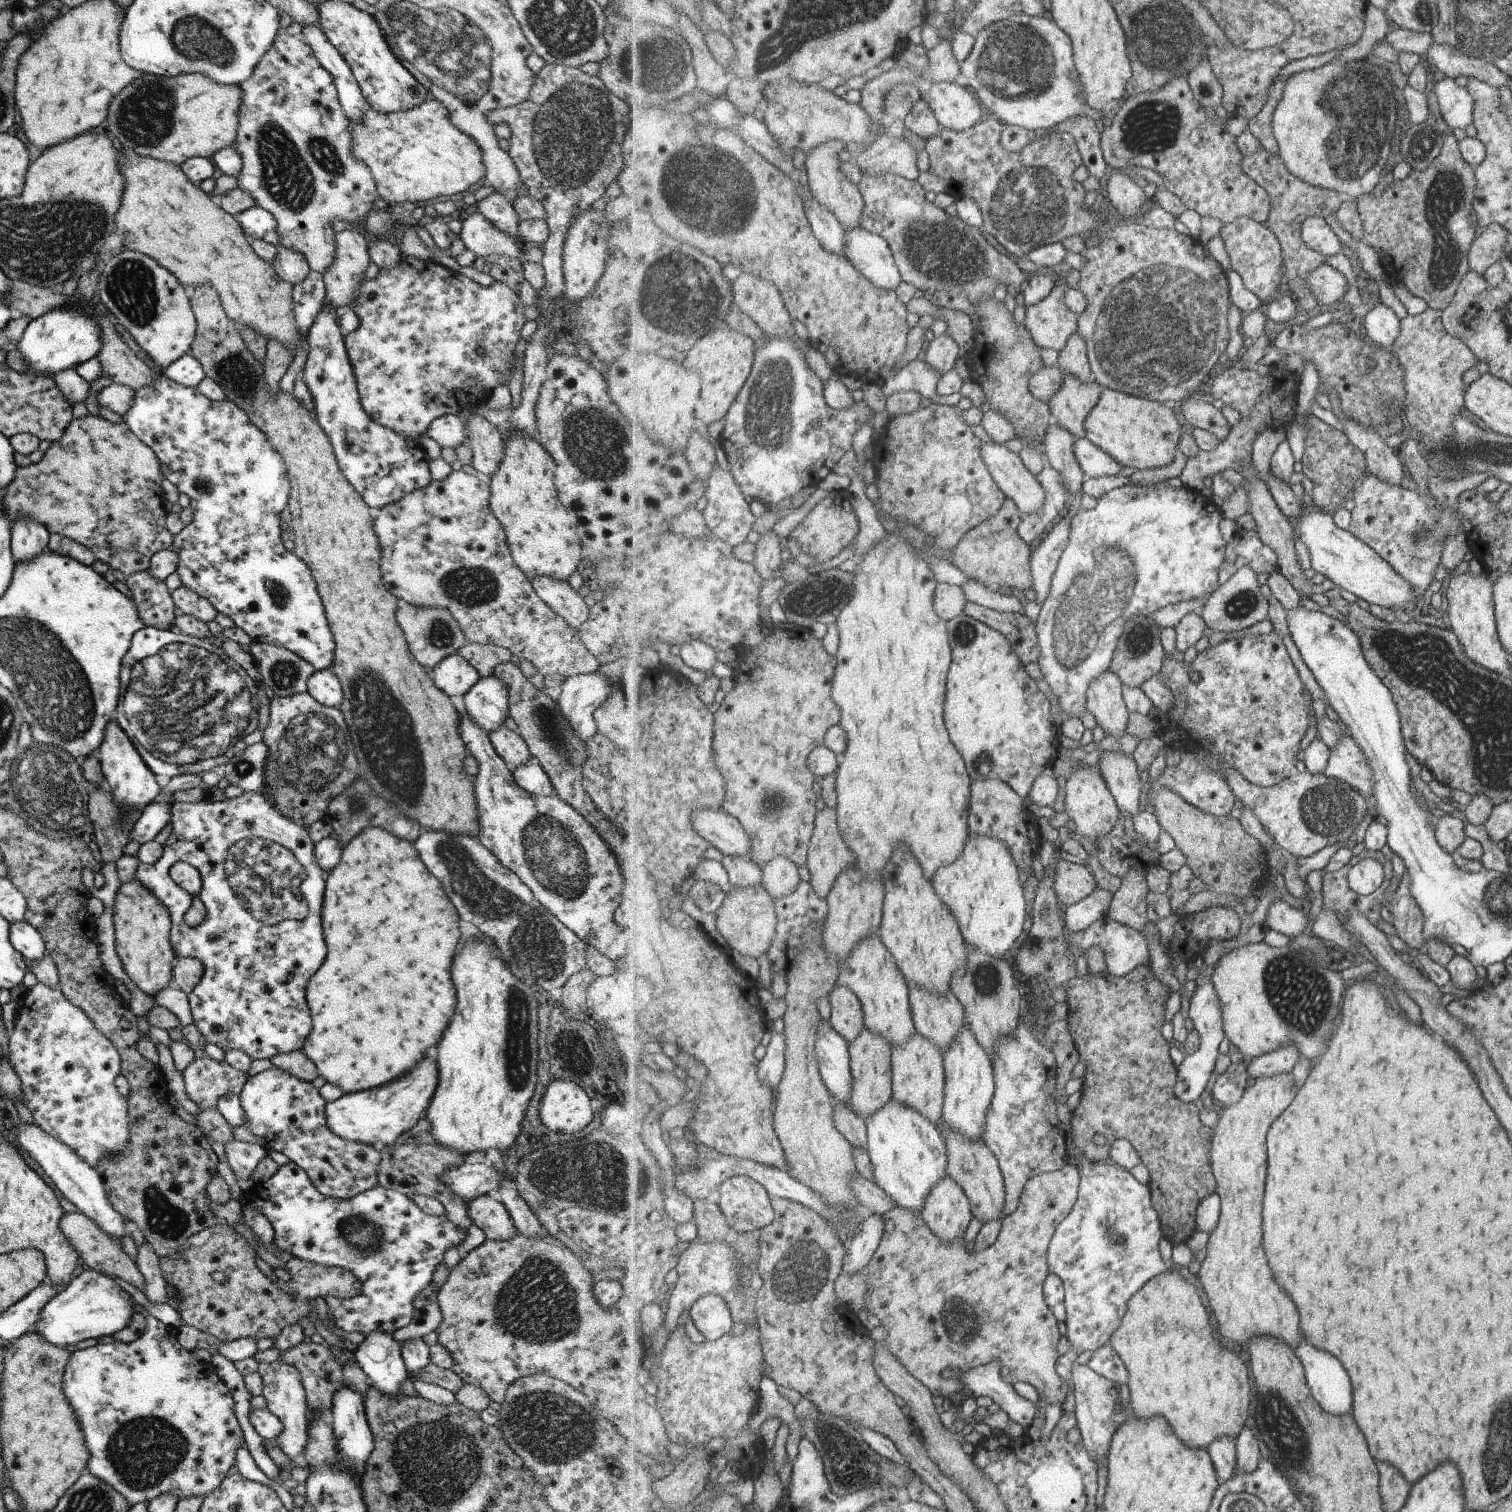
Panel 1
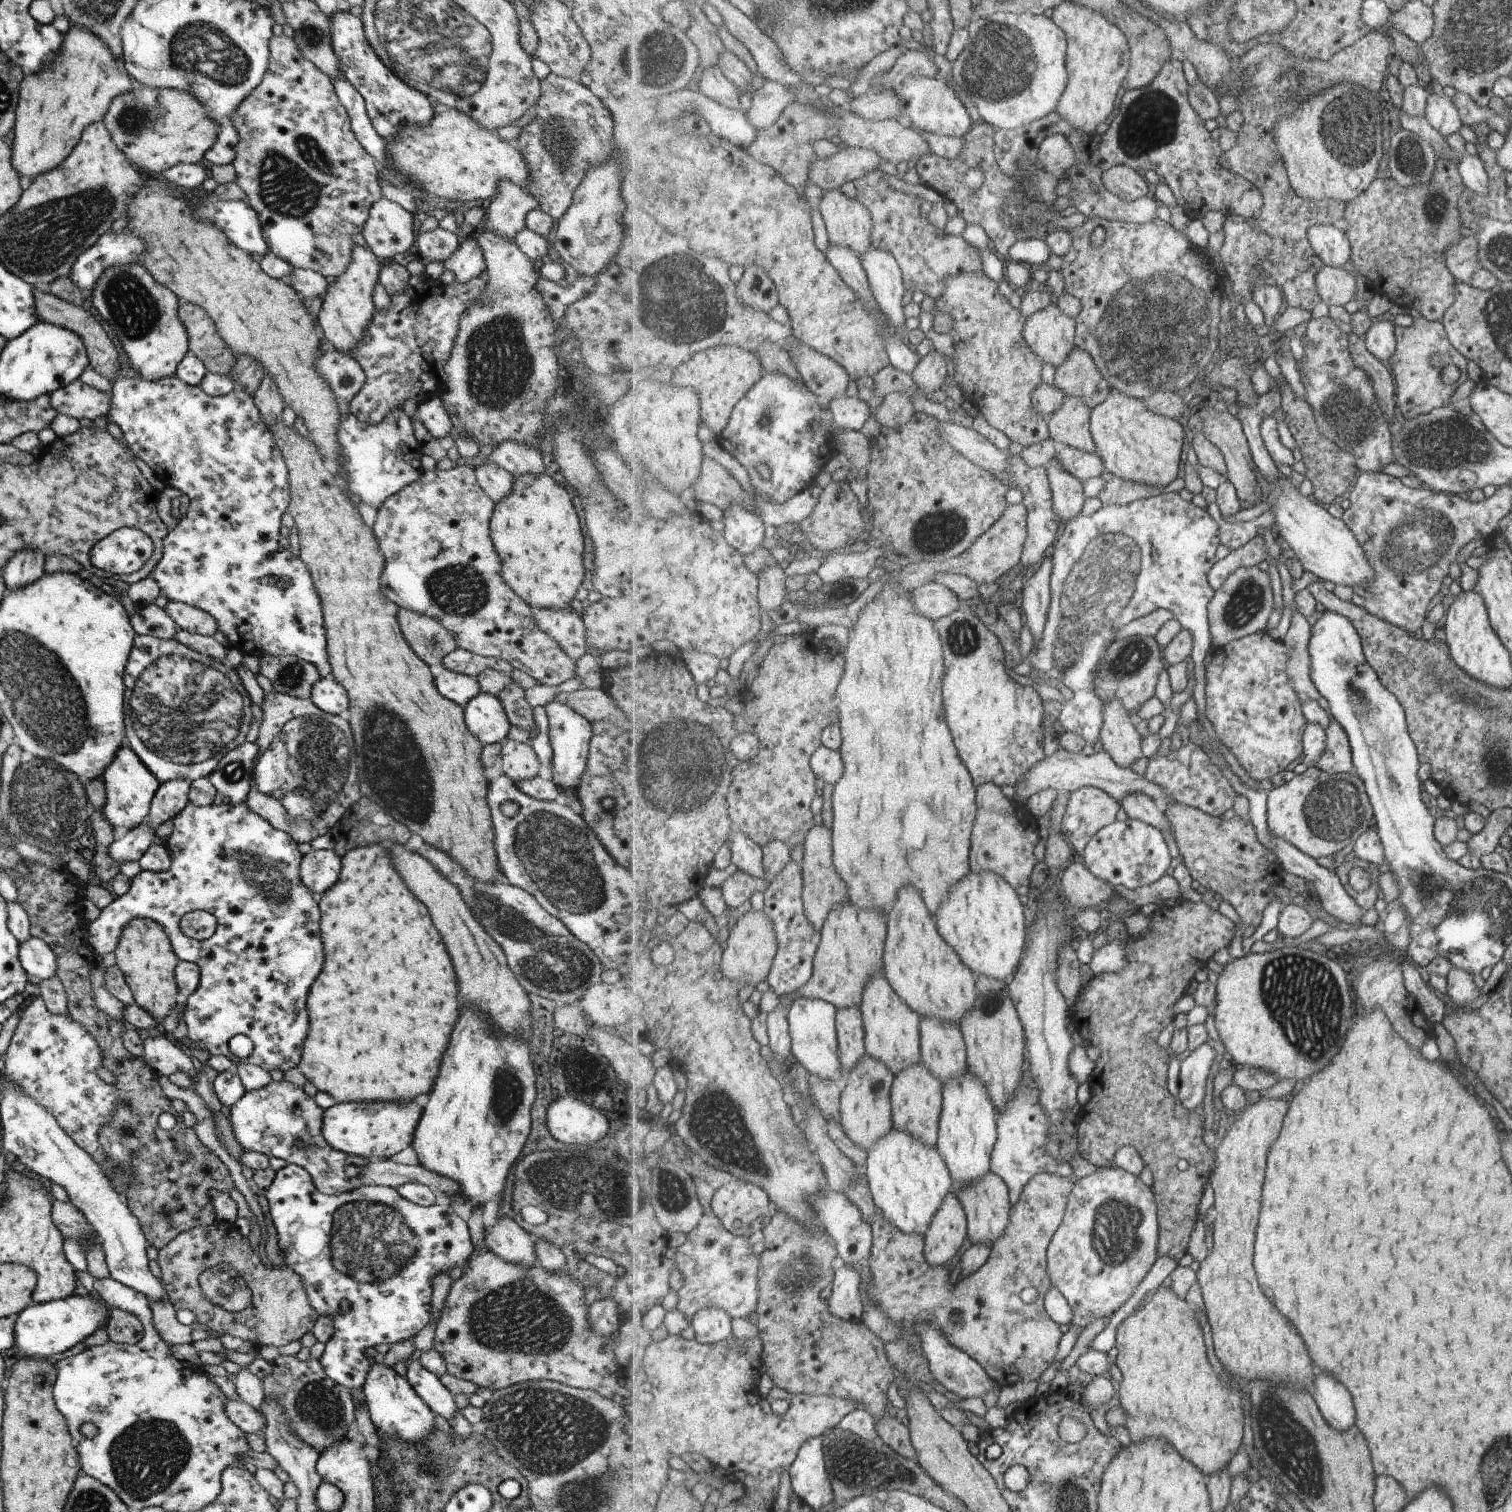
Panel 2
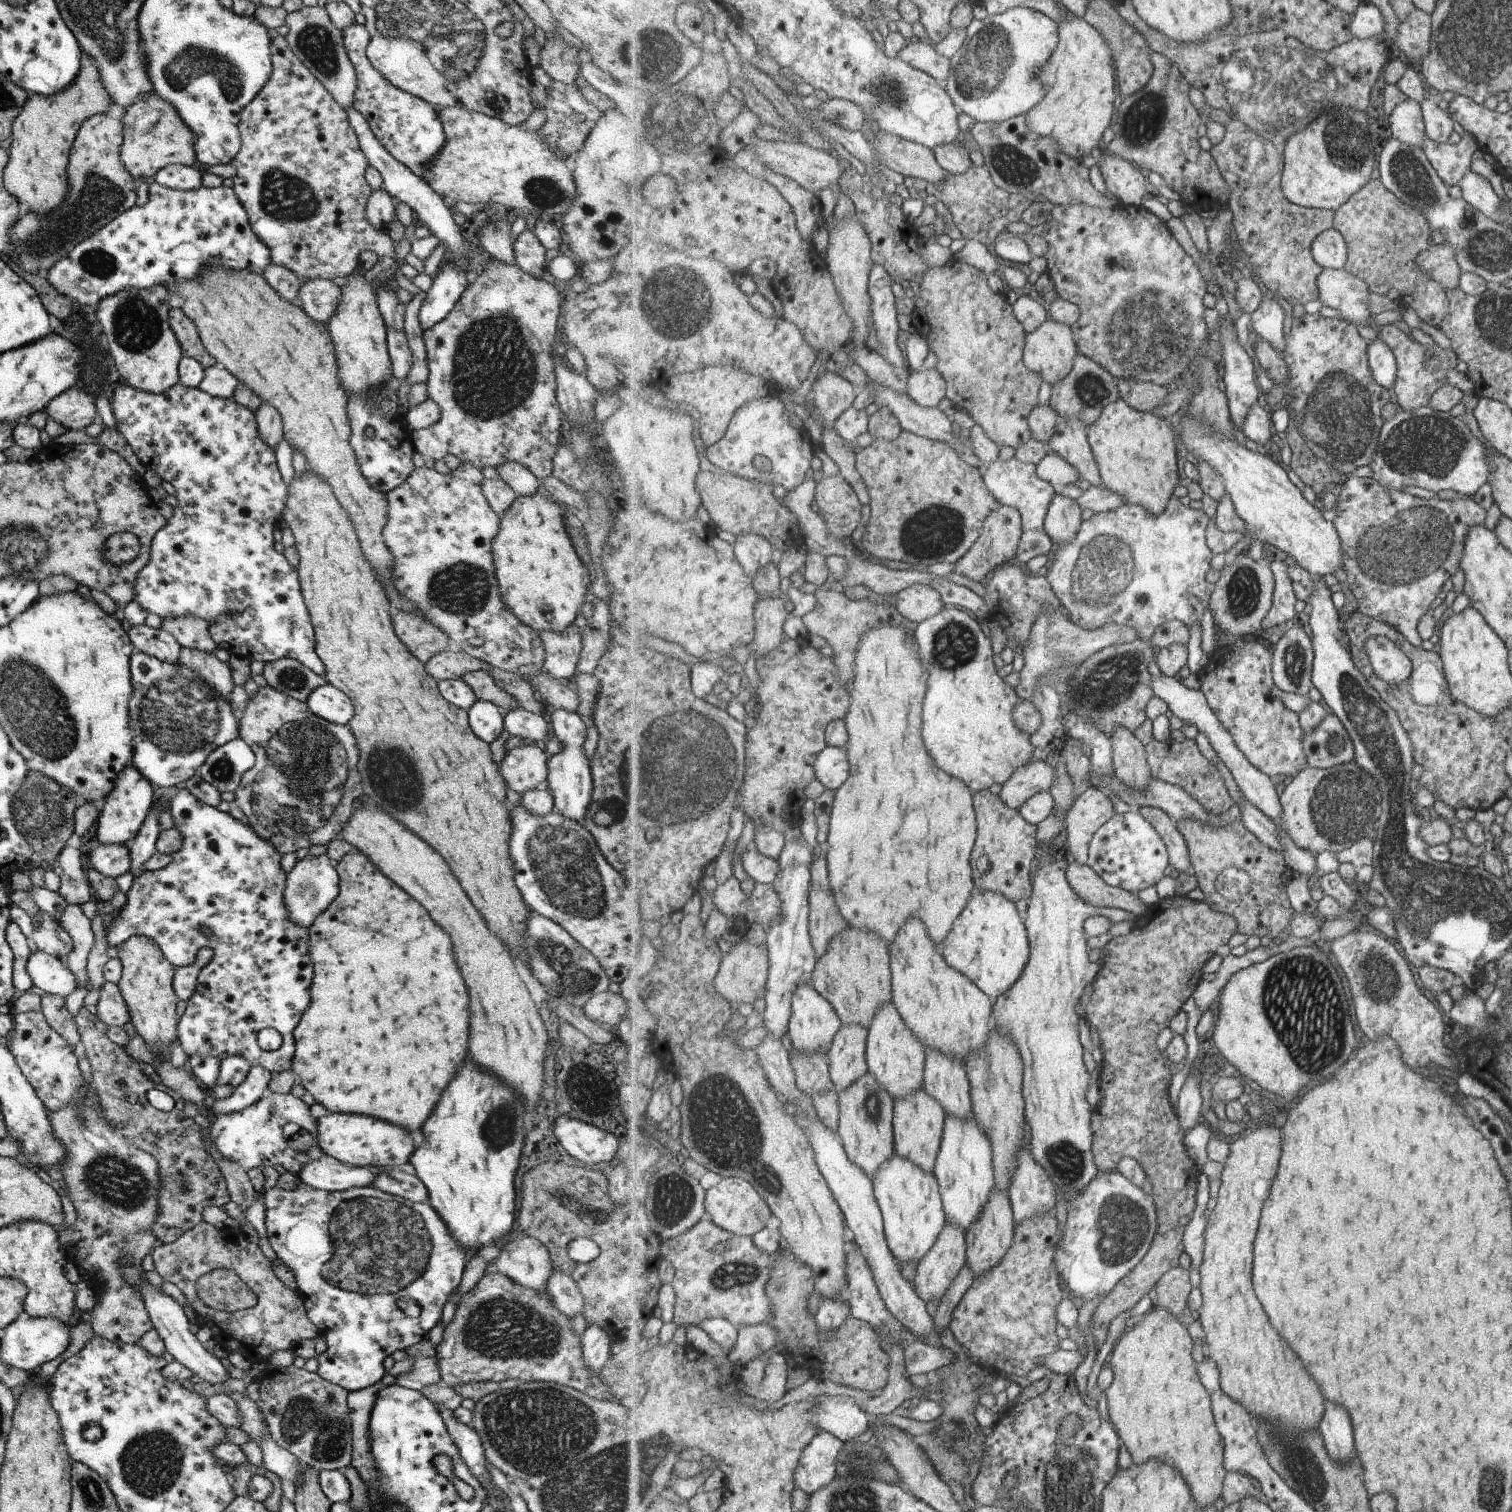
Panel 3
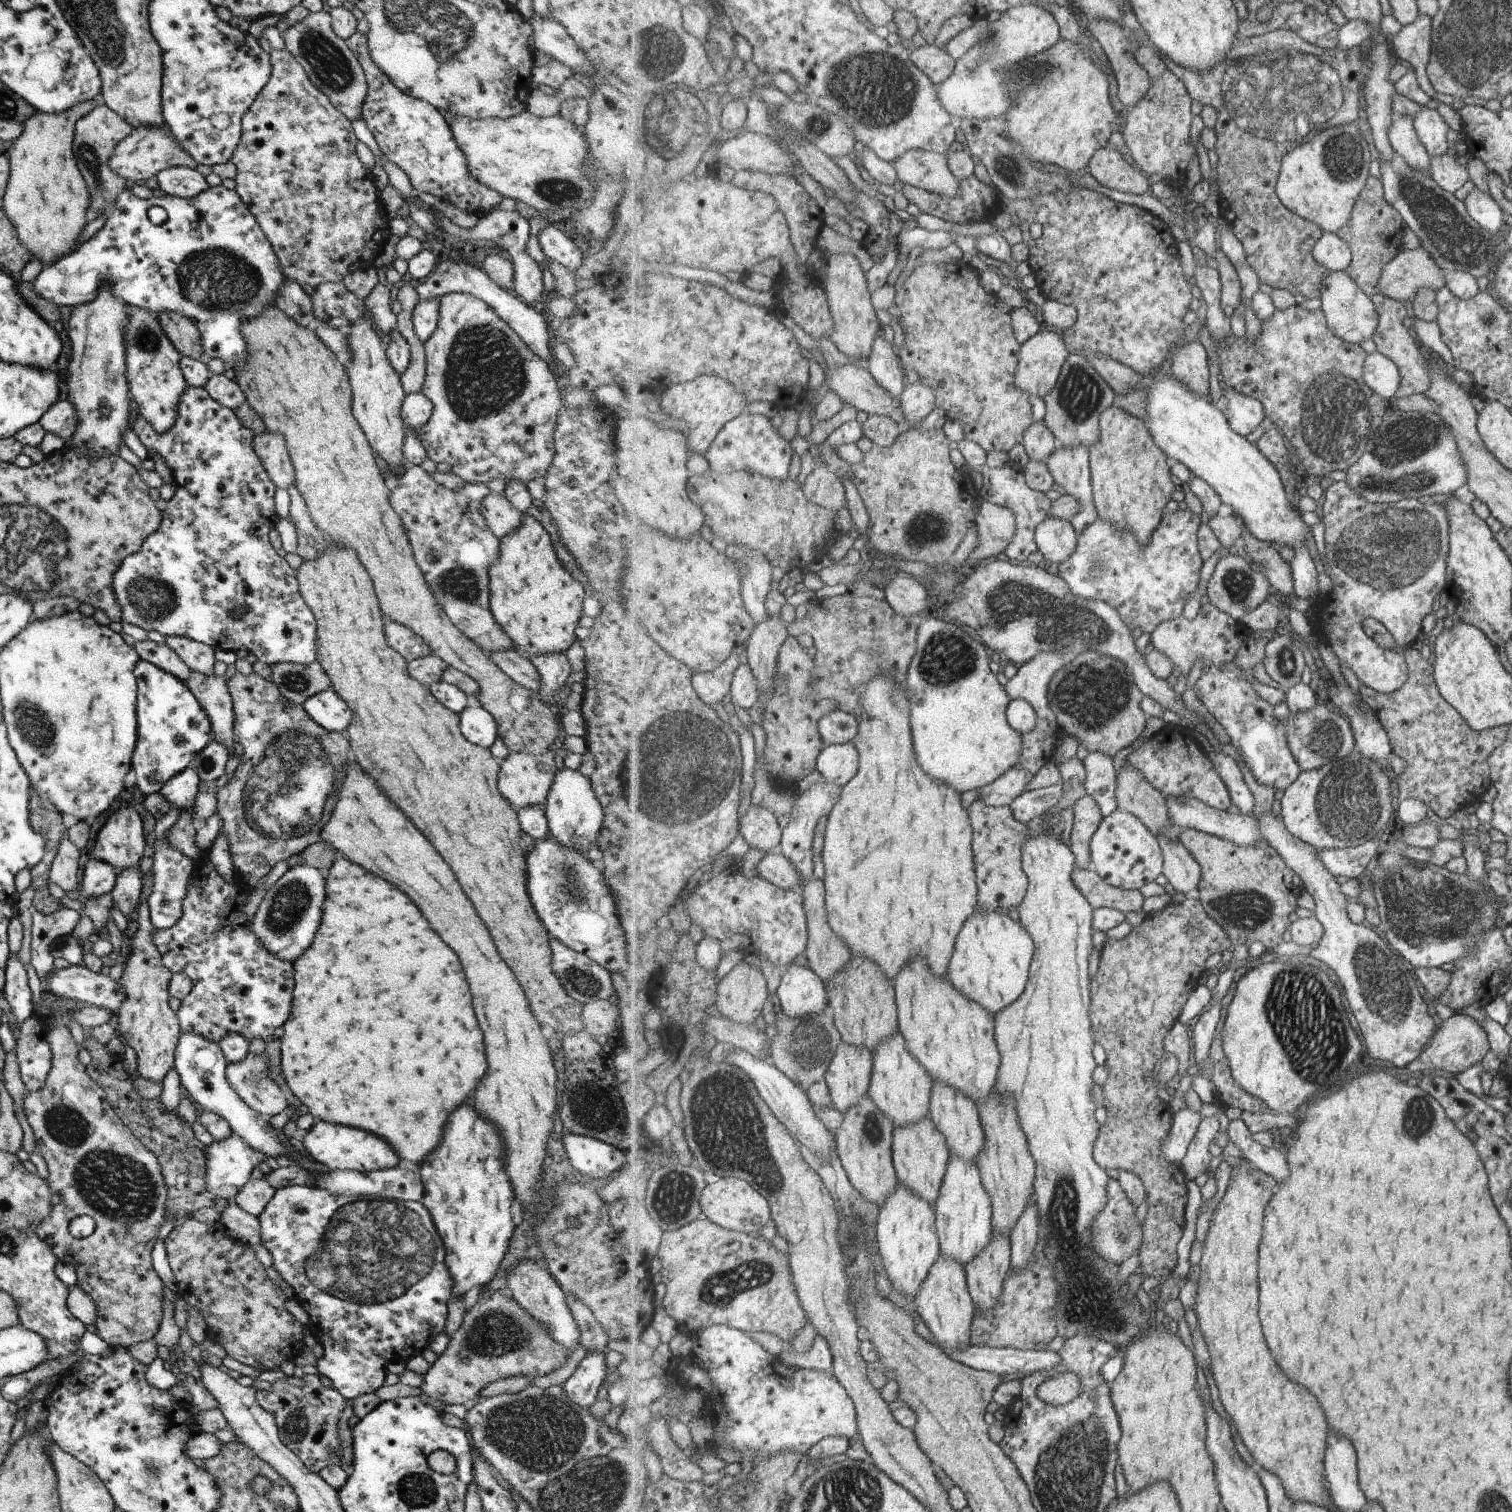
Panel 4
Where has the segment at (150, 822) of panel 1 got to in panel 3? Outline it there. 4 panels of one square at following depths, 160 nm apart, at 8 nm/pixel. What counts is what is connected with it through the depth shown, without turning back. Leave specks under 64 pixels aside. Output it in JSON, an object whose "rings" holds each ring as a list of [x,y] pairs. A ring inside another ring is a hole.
{"rings":[[[96,844],[88,854],[89,864],[93,870],[105,878],[117,878],[129,870],[129,850],[121,844],[107,846]]]}

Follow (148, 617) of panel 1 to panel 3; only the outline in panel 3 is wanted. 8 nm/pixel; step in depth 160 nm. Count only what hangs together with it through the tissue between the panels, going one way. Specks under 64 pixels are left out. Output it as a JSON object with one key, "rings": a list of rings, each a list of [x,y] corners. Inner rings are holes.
{"rings":[[[143,623],[139,626],[131,626],[126,634],[133,650],[141,654],[149,654],[159,662],[169,662],[169,664],[178,662],[180,646],[165,630],[161,628],[155,630]]]}

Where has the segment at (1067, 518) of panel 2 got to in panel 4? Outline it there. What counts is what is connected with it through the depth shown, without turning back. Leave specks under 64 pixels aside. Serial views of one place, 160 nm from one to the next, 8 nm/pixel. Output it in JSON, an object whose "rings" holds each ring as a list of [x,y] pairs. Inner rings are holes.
{"rings":[[[1048,515],[1036,530],[1039,551],[1045,560],[1059,565],[1074,555],[1078,539],[1076,528],[1070,520],[1053,515]]]}

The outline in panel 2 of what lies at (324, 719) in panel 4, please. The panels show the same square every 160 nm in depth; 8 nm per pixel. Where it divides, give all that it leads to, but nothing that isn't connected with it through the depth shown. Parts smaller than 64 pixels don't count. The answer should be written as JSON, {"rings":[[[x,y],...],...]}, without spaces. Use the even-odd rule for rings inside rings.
{"rings":[[[331,674],[320,678],[311,686],[309,700],[316,708],[333,716],[345,712],[349,704],[345,690],[333,680]]]}

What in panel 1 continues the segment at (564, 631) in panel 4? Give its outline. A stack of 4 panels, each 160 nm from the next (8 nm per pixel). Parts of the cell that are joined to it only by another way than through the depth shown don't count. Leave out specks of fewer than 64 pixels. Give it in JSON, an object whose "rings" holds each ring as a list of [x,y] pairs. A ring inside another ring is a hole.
{"rings":[[[515,434],[505,438],[501,464],[497,466],[491,480],[487,481],[490,493],[489,511],[497,520],[499,528],[503,530],[511,561],[529,581],[531,578],[545,576],[559,582],[568,582],[569,575],[577,571],[578,562],[582,559],[581,539],[579,539],[574,519],[562,509],[561,502],[558,502],[557,490],[553,485],[554,472],[553,460],[549,454],[545,453],[541,444],[529,436]]]}

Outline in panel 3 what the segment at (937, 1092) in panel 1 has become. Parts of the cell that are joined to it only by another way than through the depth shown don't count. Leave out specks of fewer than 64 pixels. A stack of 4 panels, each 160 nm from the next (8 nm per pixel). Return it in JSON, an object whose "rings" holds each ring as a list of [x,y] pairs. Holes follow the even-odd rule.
{"rings":[[[924,1088],[911,1094],[909,1098],[899,1098],[894,1106],[894,1134],[896,1155],[909,1158],[909,1162],[917,1164],[921,1170],[935,1175],[937,1158],[940,1154],[945,1134],[945,1122],[948,1121],[945,1108],[941,1102],[929,1096]]]}

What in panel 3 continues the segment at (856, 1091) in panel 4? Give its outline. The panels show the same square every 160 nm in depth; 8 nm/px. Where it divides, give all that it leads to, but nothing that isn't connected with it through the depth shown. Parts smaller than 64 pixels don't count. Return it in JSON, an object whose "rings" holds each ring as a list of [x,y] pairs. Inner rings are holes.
{"rings":[[[842,1024],[827,1052],[835,1091],[840,1093],[851,1088],[869,1072],[867,1050],[868,1028]]]}

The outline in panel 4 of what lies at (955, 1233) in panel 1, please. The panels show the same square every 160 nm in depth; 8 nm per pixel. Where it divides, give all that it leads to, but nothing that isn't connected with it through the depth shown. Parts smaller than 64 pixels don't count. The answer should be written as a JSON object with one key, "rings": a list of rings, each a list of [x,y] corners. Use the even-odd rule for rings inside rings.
{"rings":[[[940,1255],[915,1298],[917,1313],[927,1324],[942,1350],[964,1349],[971,1345],[972,1322],[975,1318],[974,1300],[968,1289],[966,1269],[957,1259]]]}

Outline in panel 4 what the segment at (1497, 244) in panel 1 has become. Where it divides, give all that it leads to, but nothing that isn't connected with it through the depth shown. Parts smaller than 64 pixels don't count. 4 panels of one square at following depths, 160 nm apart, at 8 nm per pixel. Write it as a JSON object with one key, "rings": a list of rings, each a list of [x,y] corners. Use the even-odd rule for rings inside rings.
{"rings":[[[1425,248],[1405,250],[1397,255],[1383,268],[1383,274],[1377,282],[1376,288],[1383,297],[1391,298],[1395,302],[1411,300],[1418,289],[1429,288],[1435,292],[1447,284],[1446,273],[1438,265],[1436,258]]]}

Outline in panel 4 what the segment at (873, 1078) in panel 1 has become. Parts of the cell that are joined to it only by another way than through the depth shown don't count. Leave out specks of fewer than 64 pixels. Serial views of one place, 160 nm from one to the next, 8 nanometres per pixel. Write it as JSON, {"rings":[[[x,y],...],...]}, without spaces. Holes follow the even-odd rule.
{"rings":[[[869,1092],[842,1115],[841,1124],[835,1130],[838,1158],[841,1160],[850,1184],[855,1189],[855,1194],[865,1197],[879,1208],[884,1207],[885,1201],[895,1192],[898,1184],[892,1153],[895,1126],[877,1106]]]}

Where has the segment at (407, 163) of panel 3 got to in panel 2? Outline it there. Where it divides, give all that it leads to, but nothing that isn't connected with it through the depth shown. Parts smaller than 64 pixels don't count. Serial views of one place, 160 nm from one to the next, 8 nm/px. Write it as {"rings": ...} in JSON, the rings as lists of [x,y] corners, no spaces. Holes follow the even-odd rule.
{"rings":[[[335,12],[331,18],[331,50],[337,58],[340,74],[363,98],[367,117],[379,137],[387,142],[401,134],[403,126],[429,126],[433,108],[426,96],[401,82],[377,58],[363,34],[363,22],[349,12]]]}

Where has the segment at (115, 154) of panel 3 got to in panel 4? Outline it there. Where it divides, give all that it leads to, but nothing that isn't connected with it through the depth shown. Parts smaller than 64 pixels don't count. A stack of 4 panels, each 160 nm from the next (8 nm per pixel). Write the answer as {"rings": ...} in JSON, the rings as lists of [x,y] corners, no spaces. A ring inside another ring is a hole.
{"rings":[[[99,102],[84,117],[74,124],[72,138],[72,153],[76,160],[79,174],[83,177],[88,195],[89,210],[95,210],[97,214],[109,214],[113,203],[121,191],[128,189],[126,180],[114,173],[107,164],[116,144],[122,141],[131,131],[132,126],[127,124],[115,111],[107,108],[107,105]]]}

